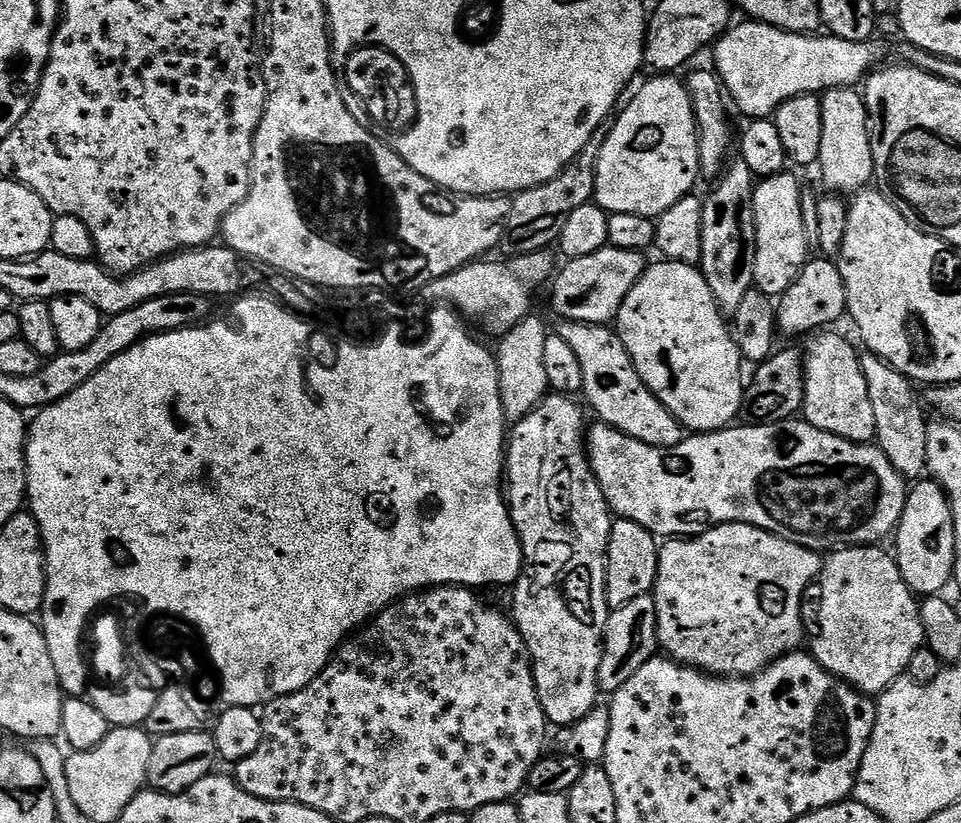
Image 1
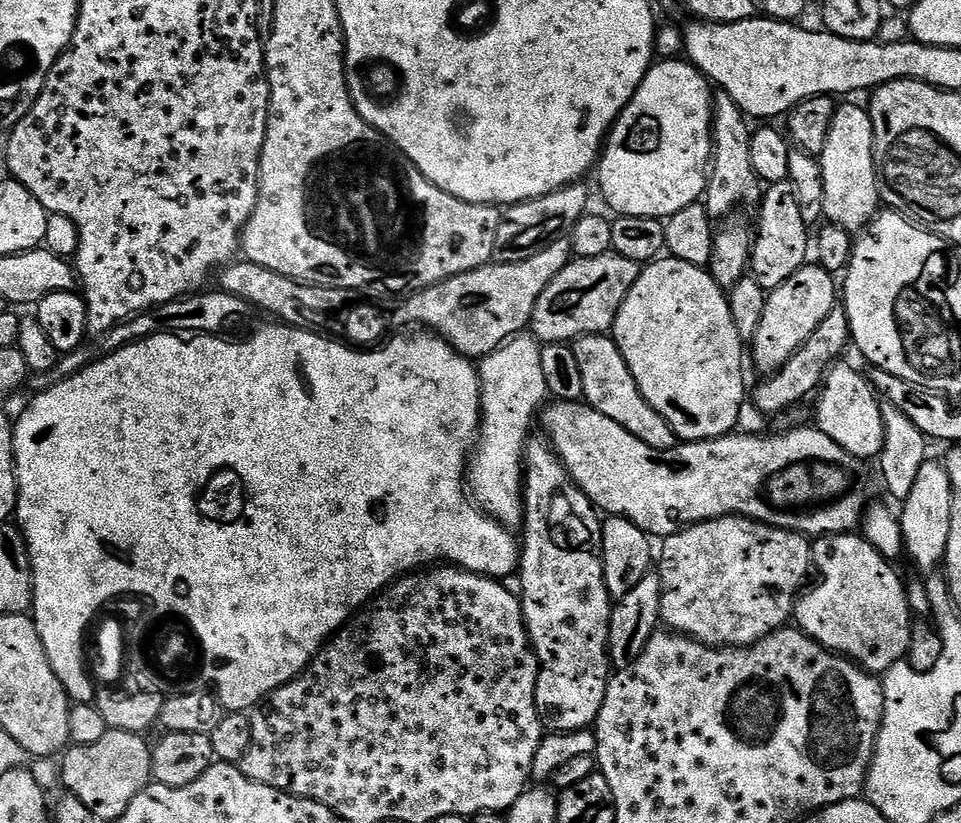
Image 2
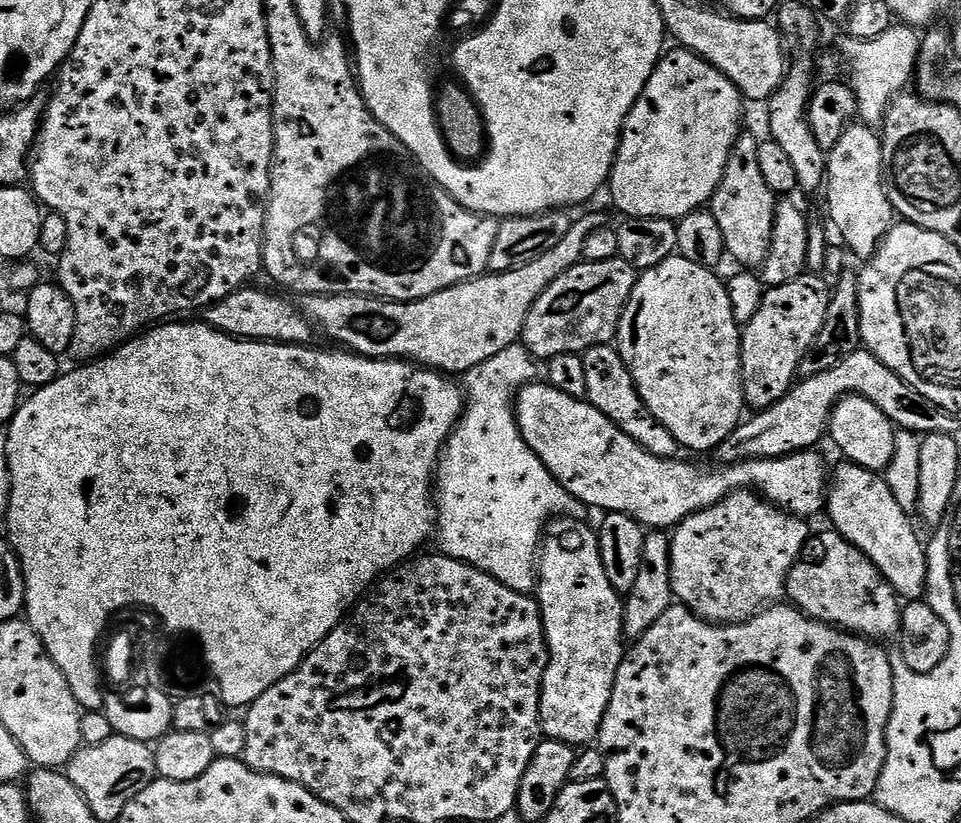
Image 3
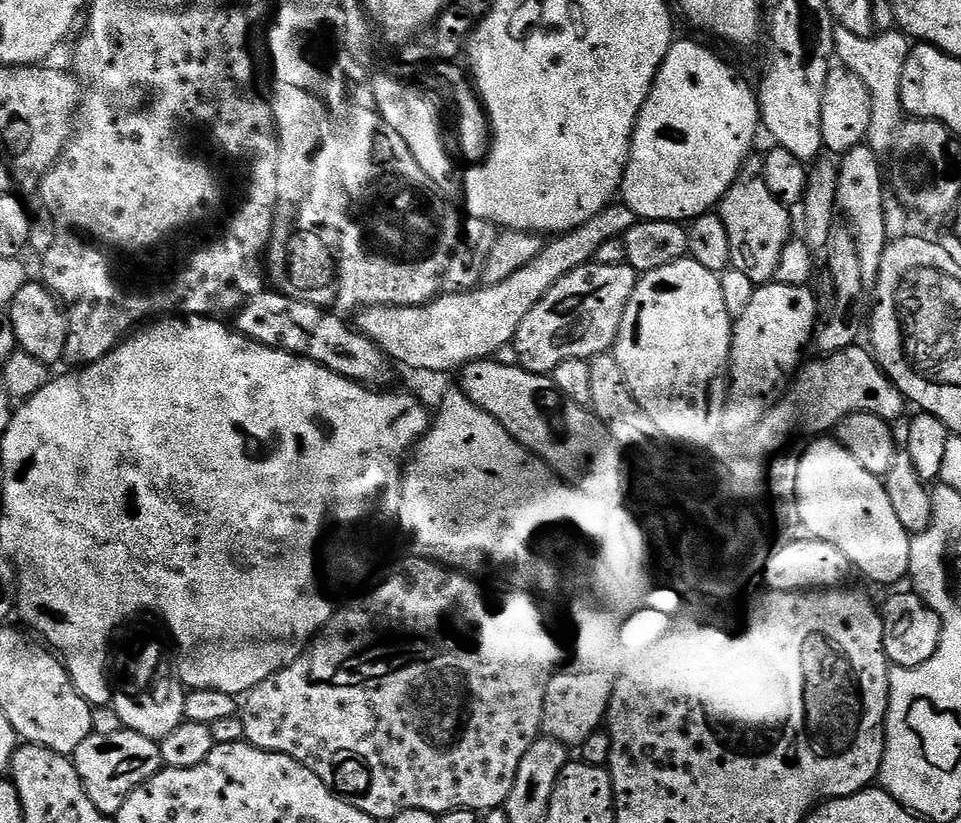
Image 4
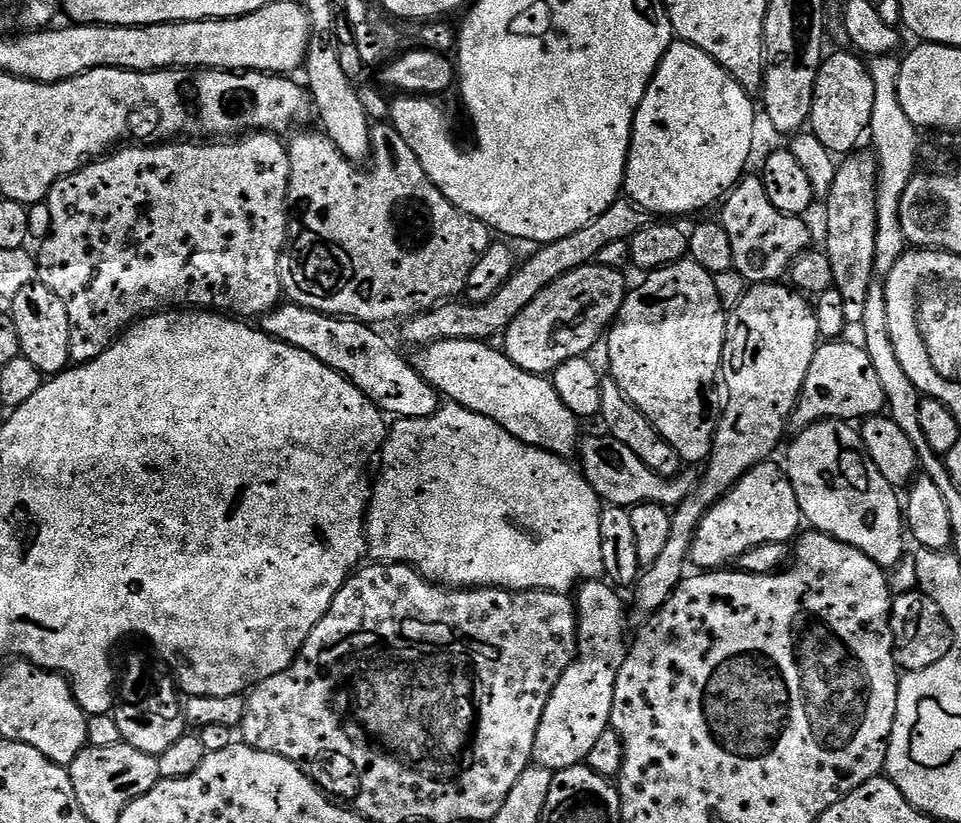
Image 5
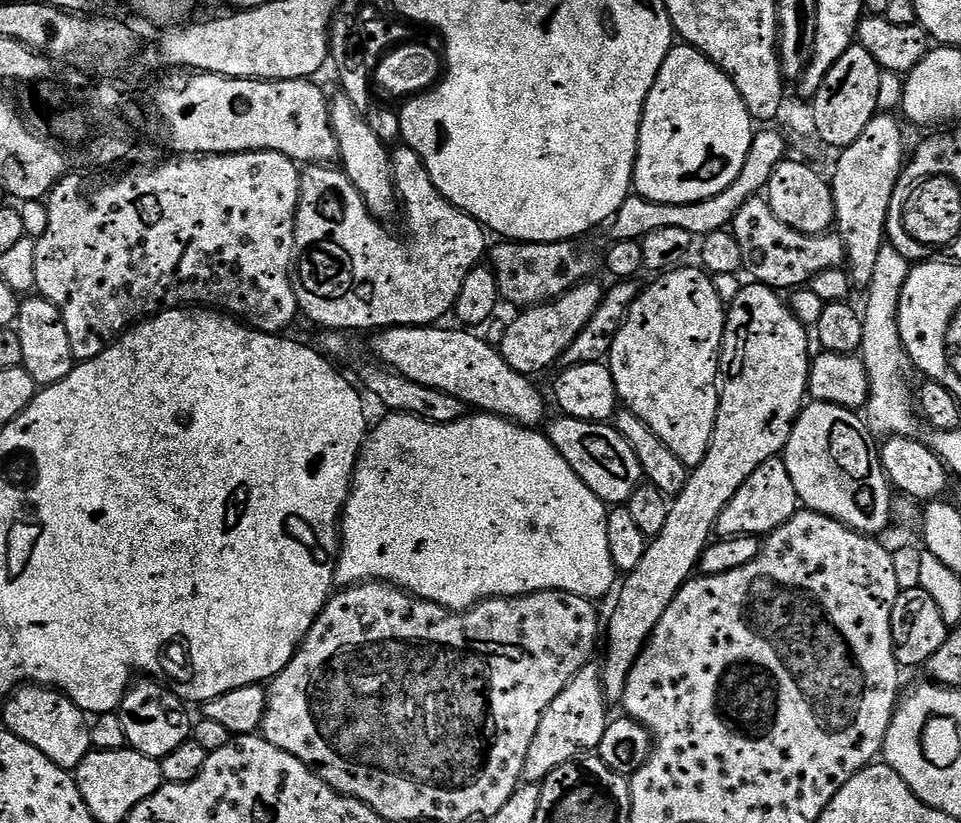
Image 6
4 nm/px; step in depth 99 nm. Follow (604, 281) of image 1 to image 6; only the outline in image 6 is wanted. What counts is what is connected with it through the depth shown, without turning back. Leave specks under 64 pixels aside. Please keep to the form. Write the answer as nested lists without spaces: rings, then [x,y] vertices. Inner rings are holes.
[[[585,282],[579,288],[572,288],[565,296],[559,296],[548,304],[539,304],[536,308],[525,308],[520,317],[504,332],[498,343],[500,357],[523,376],[535,377],[535,372],[544,372],[552,363],[559,361],[564,352],[582,330],[594,318],[598,306],[604,301],[605,289],[593,282]]]

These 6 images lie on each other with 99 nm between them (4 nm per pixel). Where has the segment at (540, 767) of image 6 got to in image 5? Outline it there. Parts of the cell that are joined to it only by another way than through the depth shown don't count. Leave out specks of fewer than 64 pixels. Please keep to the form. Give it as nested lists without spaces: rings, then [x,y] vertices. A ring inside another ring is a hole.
[[[603,579],[581,583],[579,592],[580,597],[577,595],[574,600],[580,622],[576,657],[566,670],[566,674],[562,674],[558,686],[554,686],[550,702],[546,702],[546,710],[542,714],[542,722],[538,722],[538,734],[534,738],[532,751],[533,761],[544,768],[549,768],[553,774],[575,764],[585,763],[590,750],[594,750],[594,742],[598,742],[598,738],[602,738],[602,734],[609,731],[614,706],[614,686],[618,682],[618,670],[622,670],[622,662],[626,655],[624,604],[620,601],[621,593]]]

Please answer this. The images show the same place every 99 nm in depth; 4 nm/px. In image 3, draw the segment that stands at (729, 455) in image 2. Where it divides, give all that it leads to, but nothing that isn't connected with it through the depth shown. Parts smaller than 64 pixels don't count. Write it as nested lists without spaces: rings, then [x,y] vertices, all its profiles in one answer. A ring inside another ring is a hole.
[[[525,383],[514,397],[516,425],[522,438],[538,454],[546,470],[563,486],[568,493],[589,509],[601,508],[601,513],[617,512],[635,520],[648,530],[672,530],[681,524],[687,516],[714,506],[731,492],[751,490],[764,497],[769,504],[793,516],[813,518],[825,511],[826,493],[830,487],[830,472],[824,469],[824,460],[819,451],[791,452],[788,456],[779,456],[773,460],[741,460],[739,464],[726,464],[716,468],[699,468],[696,464],[687,464],[683,458],[663,460],[638,446],[634,438],[622,434],[606,414],[588,403],[587,399],[575,400],[570,394],[562,394],[552,384]]]

